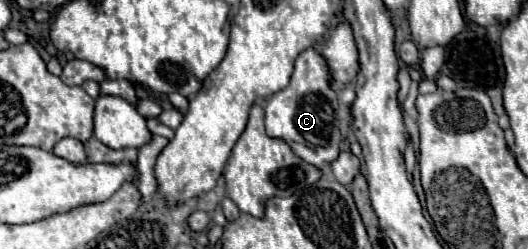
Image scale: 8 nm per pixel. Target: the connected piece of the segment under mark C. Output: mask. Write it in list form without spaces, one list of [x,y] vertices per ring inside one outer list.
[[[309,48],[297,56],[289,86],[267,98],[263,104],[267,136],[287,142],[295,152],[295,156],[307,160],[319,170],[325,164],[337,160],[339,156],[337,150],[341,144],[339,100],[337,94],[331,90],[329,80],[331,80],[331,72],[327,68],[327,62],[319,54],[319,50]]]

